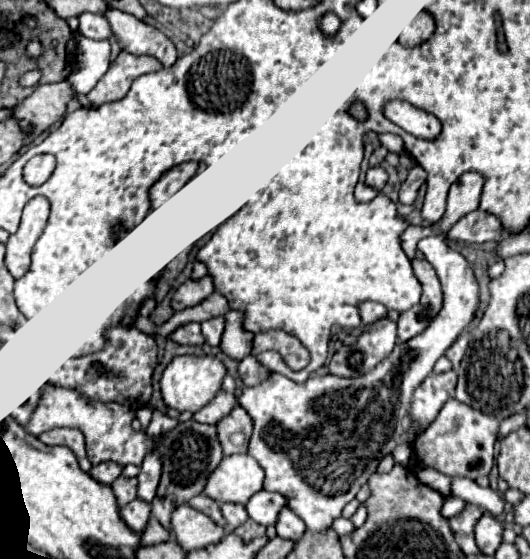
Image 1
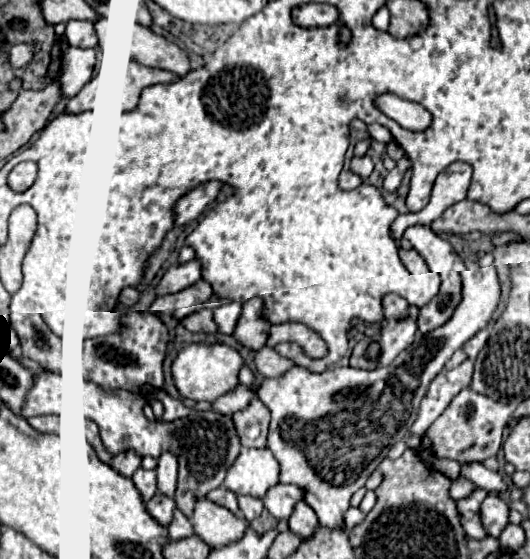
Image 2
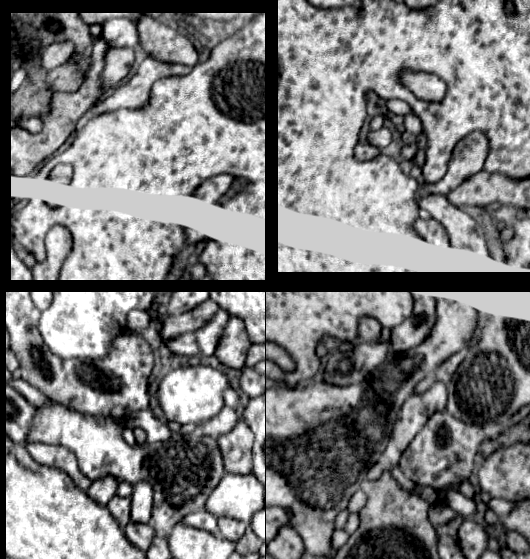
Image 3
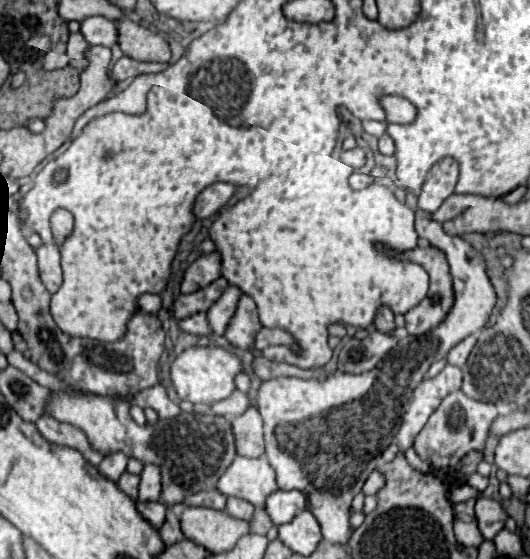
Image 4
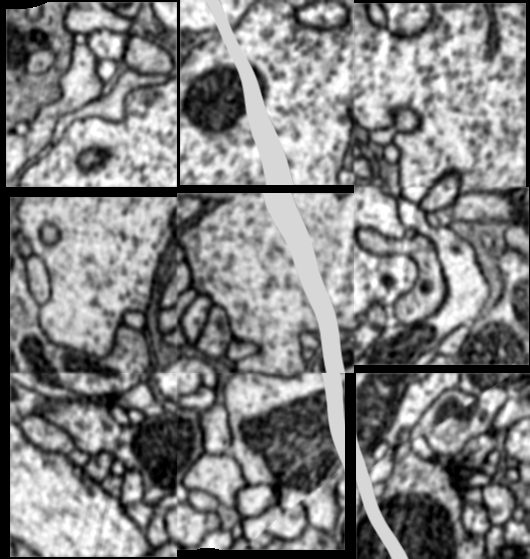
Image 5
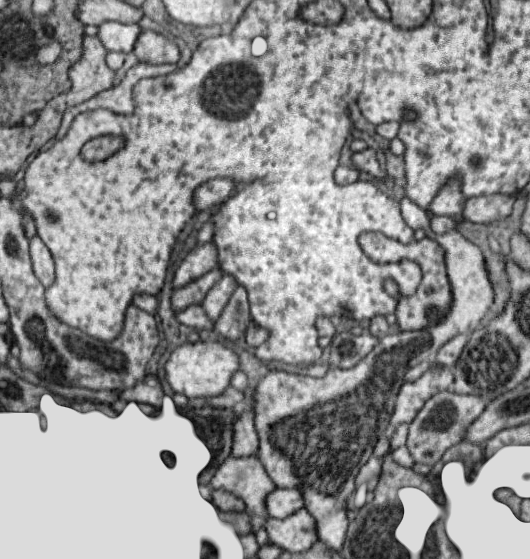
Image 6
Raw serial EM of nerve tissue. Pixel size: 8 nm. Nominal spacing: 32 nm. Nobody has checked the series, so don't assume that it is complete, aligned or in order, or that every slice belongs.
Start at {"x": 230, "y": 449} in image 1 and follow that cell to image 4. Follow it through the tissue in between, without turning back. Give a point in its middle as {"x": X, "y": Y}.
{"x": 248, "y": 430}

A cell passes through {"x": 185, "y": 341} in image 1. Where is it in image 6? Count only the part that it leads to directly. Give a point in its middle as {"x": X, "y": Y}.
{"x": 192, "y": 317}

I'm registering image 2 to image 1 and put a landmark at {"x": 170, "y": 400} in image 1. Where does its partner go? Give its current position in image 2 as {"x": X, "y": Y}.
{"x": 181, "y": 389}

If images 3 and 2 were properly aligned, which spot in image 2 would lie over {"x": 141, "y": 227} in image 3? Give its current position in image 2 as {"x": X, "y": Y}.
{"x": 135, "y": 207}

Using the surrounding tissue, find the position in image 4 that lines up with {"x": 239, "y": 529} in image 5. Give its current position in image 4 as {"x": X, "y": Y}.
{"x": 275, "y": 535}

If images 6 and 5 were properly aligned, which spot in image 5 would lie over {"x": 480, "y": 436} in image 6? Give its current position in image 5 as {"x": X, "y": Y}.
{"x": 501, "y": 426}

